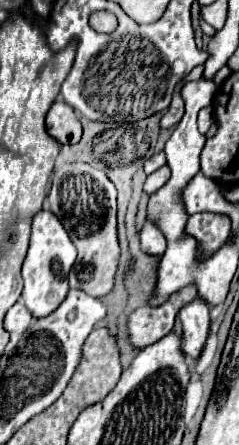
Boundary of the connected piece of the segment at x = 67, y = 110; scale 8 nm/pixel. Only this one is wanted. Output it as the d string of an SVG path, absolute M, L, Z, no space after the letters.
M64 100L52 104L46 116L46 128L48 134L54 136L60 144L76 144L82 136L82 126L74 108L68 106Z

